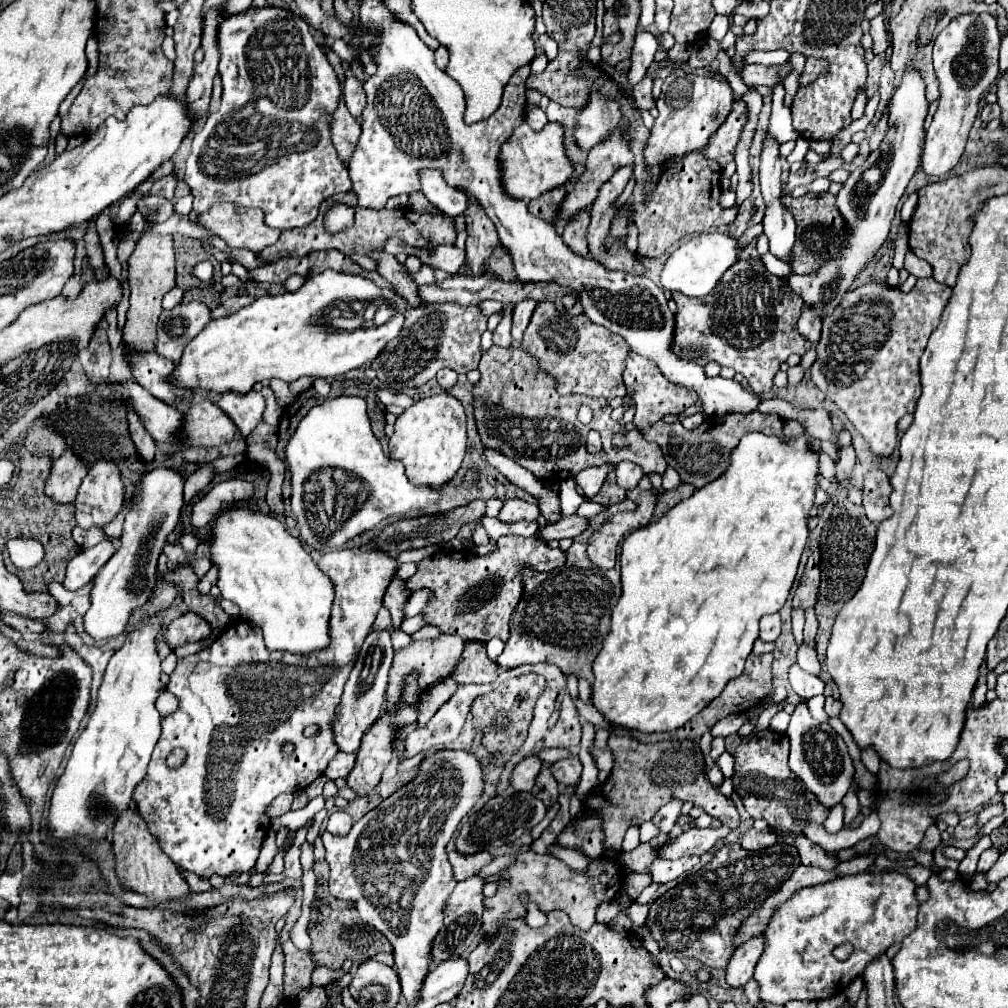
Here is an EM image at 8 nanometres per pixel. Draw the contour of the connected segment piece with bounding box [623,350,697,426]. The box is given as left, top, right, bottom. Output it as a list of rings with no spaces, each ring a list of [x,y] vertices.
[[[629,350],[629,354],[627,354],[627,362],[625,362],[625,370],[623,370],[623,384],[627,386],[629,396],[637,404],[635,420],[633,420],[635,426],[651,426],[651,424],[659,422],[665,414],[677,416],[697,402],[693,390],[683,390],[683,386],[675,386],[673,382],[669,382],[663,376],[663,372],[659,370],[659,366],[655,366],[655,362],[635,354],[633,350]]]

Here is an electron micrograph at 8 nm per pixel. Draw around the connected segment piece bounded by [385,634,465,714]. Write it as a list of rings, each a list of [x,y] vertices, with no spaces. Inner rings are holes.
[[[443,634],[439,638],[433,640],[423,640],[423,642],[413,642],[407,648],[395,650],[395,658],[393,658],[393,666],[391,666],[391,674],[389,674],[389,684],[387,684],[387,700],[385,700],[385,712],[395,714],[395,710],[399,710],[399,704],[403,700],[403,678],[407,678],[409,674],[417,672],[417,686],[419,686],[419,694],[429,688],[433,682],[439,682],[441,678],[447,678],[453,670],[455,664],[463,652],[465,642],[459,636],[451,636],[451,634]]]

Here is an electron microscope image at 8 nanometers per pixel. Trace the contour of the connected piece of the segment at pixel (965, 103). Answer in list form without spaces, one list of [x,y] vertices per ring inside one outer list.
[[[991,14],[959,16],[937,36],[933,64],[941,86],[941,98],[923,144],[921,170],[927,176],[943,176],[959,162],[967,134],[979,112],[977,104],[999,74],[999,42],[997,22]]]

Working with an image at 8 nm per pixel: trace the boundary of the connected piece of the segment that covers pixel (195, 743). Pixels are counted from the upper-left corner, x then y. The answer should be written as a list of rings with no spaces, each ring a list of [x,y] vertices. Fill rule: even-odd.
[[[369,548],[335,550],[321,556],[319,568],[331,578],[335,588],[329,624],[331,642],[327,650],[315,650],[315,654],[307,656],[271,652],[263,642],[259,626],[253,622],[235,620],[209,648],[177,662],[177,668],[171,674],[165,690],[177,698],[179,706],[175,714],[163,718],[163,732],[153,750],[147,776],[137,786],[133,798],[149,830],[157,836],[161,850],[169,854],[169,858],[179,868],[201,878],[211,878],[213,874],[229,878],[235,872],[249,872],[259,858],[261,844],[269,830],[269,818],[265,816],[267,804],[283,792],[305,790],[313,780],[323,776],[327,764],[337,754],[331,732],[335,708],[343,694],[349,672],[355,666],[361,644],[371,632],[375,616],[383,604],[383,594],[393,580],[397,566],[399,562],[389,554]],[[309,724],[319,726],[319,734],[313,738],[303,736],[303,728]],[[287,742],[295,746],[295,752],[289,756],[281,752]],[[173,748],[187,750],[183,768],[167,768],[165,760]]]

